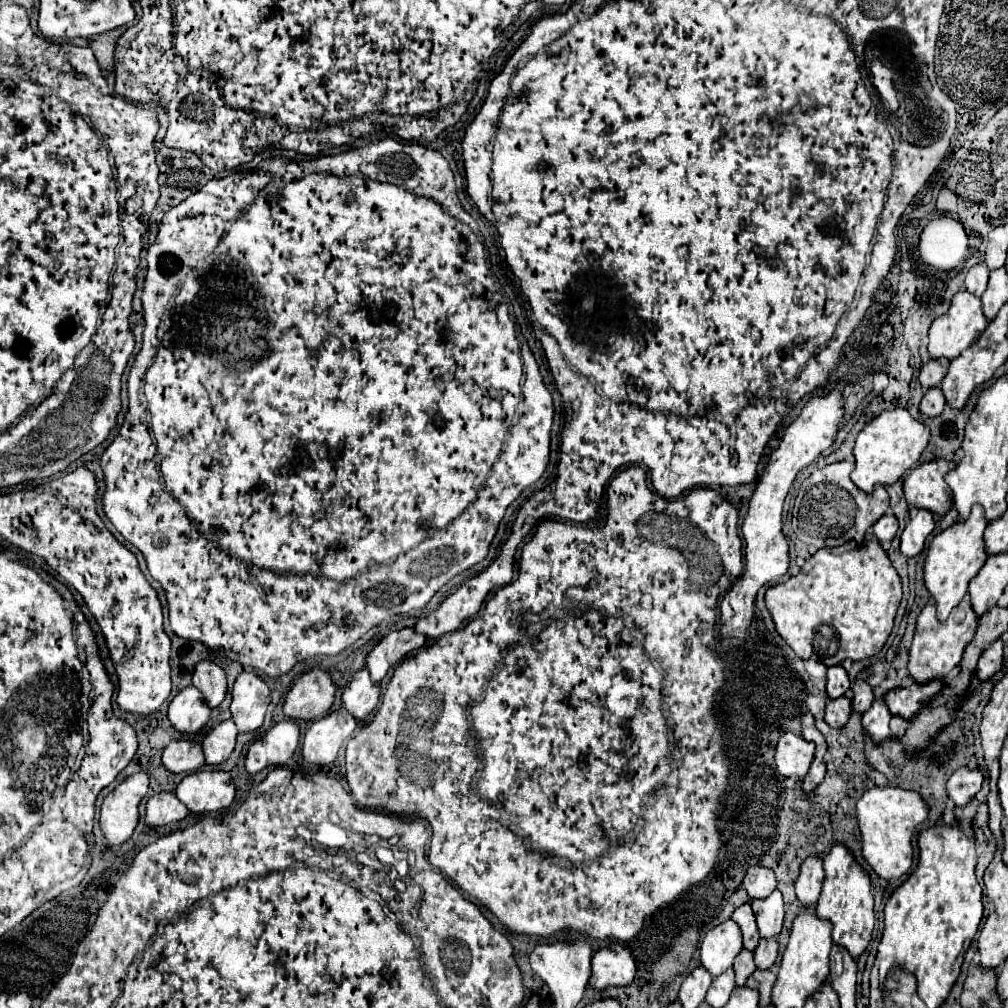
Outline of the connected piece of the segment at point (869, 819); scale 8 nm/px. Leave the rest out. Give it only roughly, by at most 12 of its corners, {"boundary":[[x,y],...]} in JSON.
{"boundary":[[889,784],[857,802],[863,856],[881,878],[911,868],[929,804]]}

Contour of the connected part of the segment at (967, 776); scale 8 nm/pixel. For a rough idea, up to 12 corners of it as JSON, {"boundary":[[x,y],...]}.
{"boundary":[[959,768],[947,780],[949,798],[965,806],[981,790],[983,772]]}

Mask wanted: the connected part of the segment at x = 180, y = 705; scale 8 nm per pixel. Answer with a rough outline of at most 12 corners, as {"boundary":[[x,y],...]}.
{"boundary":[[195,686],[169,704],[169,720],[181,734],[199,732],[211,708]]}

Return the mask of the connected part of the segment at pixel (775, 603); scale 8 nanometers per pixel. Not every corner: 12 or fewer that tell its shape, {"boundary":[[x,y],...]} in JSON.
{"boundary":[[873,534],[765,592],[781,638],[827,666],[875,656],[901,578]]}

